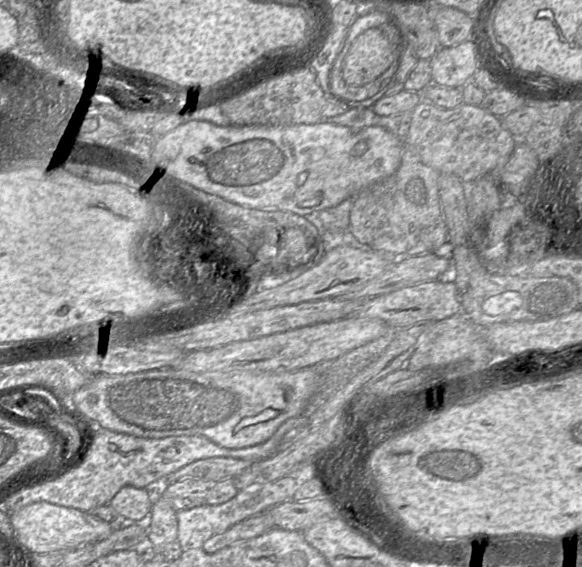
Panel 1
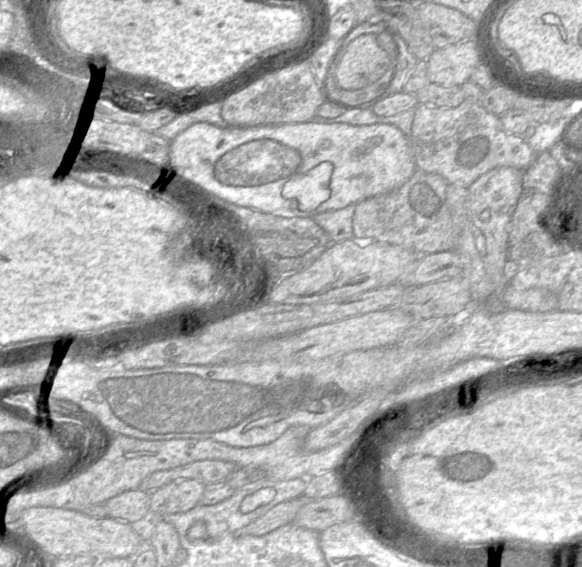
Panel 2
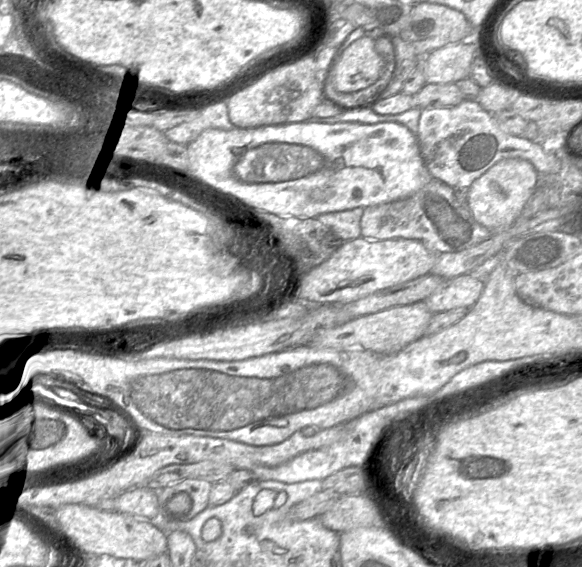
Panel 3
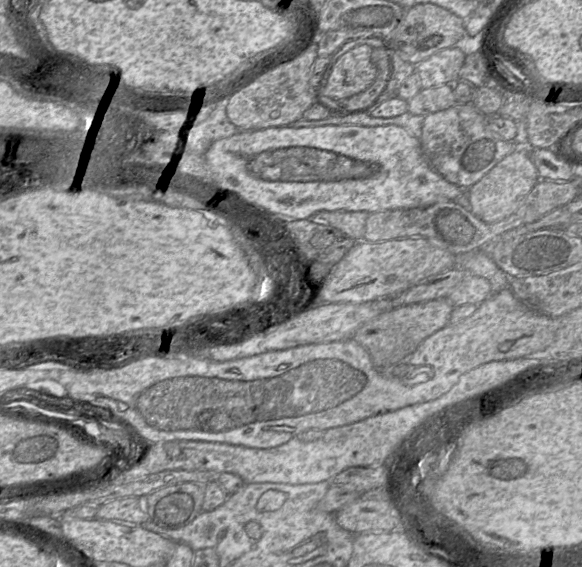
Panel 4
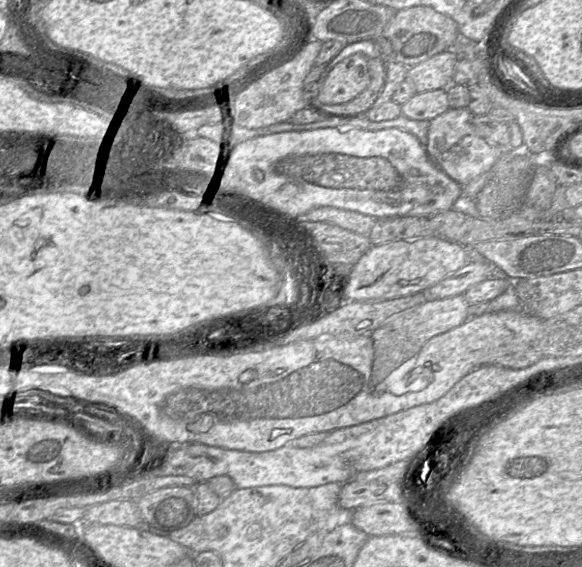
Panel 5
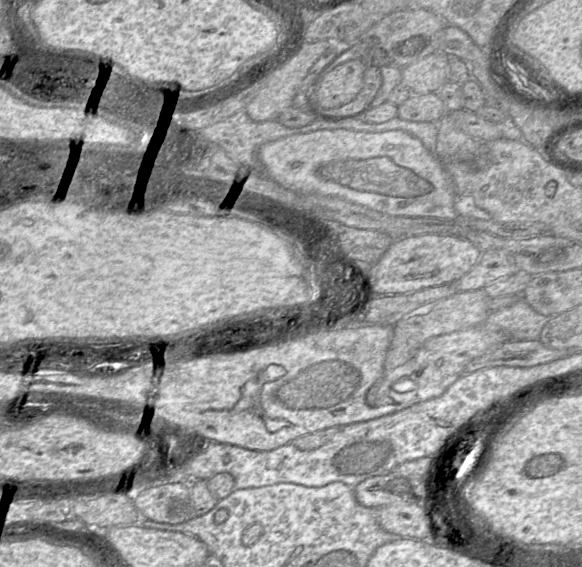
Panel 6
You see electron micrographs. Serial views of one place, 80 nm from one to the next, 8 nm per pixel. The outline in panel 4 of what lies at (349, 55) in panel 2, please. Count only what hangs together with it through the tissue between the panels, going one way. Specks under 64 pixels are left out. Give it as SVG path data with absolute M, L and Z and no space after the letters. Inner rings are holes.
M359 45L344 53L333 65L322 93L331 99L345 99L366 90L376 79L377 69L371 61L373 48L369 45Z

